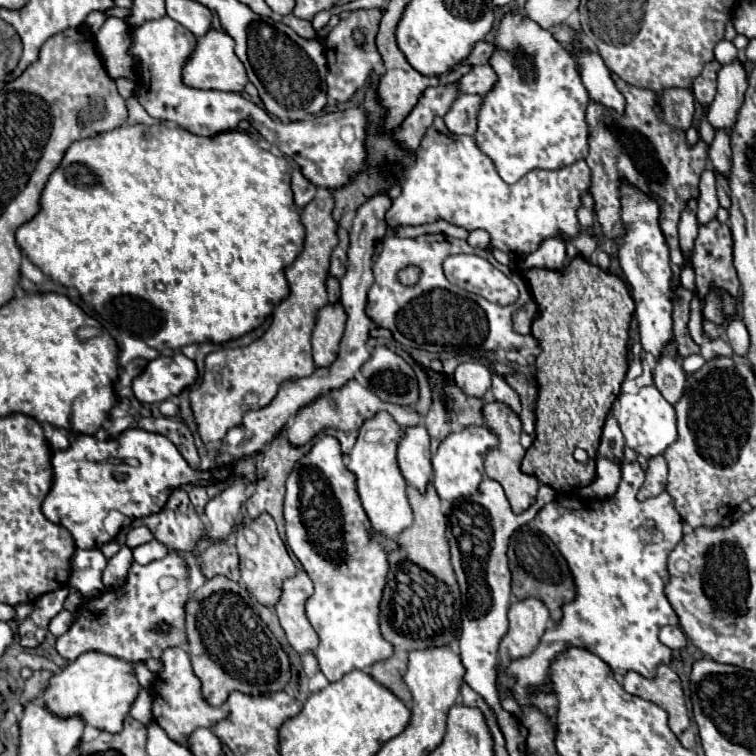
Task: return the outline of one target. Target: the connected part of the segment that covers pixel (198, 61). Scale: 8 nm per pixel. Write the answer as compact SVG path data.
M209 29L203 37L197 37L195 49L183 65L183 83L193 89L217 89L217 91L237 91L241 93L248 83L245 67L235 55L235 43L225 31Z

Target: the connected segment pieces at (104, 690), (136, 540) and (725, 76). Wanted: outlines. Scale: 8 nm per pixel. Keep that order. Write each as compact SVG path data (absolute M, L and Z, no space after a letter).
M91 651L89 655L81 655L49 679L49 685L43 691L43 703L55 717L81 717L85 723L91 723L101 731L119 733L139 689L141 685L133 675L131 663Z
M141 525L141 527L135 527L135 529L131 529L131 531L127 533L127 537L125 537L125 545L127 545L129 549L135 549L135 547L139 547L139 545L149 543L151 539L153 539L151 531L149 531L145 525Z
M739 59L721 67L717 79L717 97L709 105L707 113L707 119L715 129L725 127L727 131L731 131L731 125L735 123L737 111L741 107L745 87L747 87L747 71Z

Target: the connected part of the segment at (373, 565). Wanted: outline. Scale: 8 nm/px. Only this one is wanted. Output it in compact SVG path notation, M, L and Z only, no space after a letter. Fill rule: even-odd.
M331 435L319 437L317 443L311 447L311 451L295 463L287 479L287 495L285 495L287 545L301 561L303 569L309 573L315 585L315 593L307 599L305 611L309 623L319 635L319 647L315 651L319 669L331 683L339 681L349 671L371 667L373 663L383 661L393 653L391 643L387 643L379 633L379 601L381 601L381 591L385 587L385 575L389 571L387 549L383 549L379 541L387 541L387 539L375 535L375 543L371 543L371 525L355 491L355 477L351 471L347 471L341 457L343 453L335 437Z

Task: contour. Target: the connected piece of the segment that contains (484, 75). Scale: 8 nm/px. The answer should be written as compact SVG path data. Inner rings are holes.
M477 65L477 67L471 67L471 71L459 79L459 91L485 95L495 85L495 81L497 81L497 75L489 65Z

